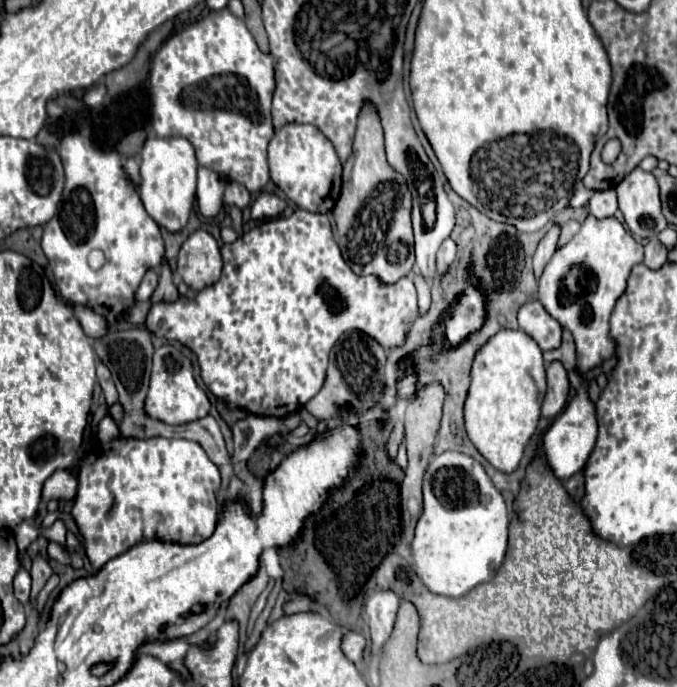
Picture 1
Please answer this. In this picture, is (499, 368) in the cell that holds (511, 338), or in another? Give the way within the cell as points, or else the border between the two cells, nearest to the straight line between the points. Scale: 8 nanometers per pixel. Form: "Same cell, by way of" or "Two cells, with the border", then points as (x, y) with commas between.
Same cell, by way of (504, 355)

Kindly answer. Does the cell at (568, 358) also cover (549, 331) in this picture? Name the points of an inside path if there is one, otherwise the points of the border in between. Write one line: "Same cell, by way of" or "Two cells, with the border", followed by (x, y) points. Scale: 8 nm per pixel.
Two cells, with the border (543, 352), (554, 350), (560, 347), (563, 329)

